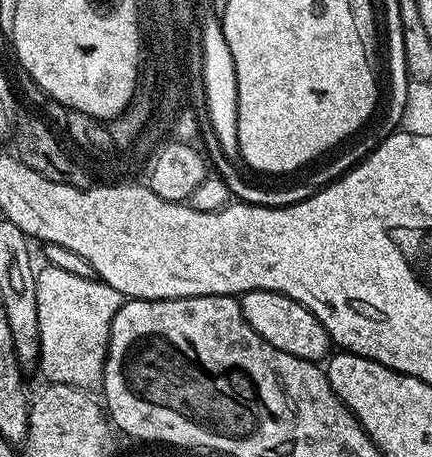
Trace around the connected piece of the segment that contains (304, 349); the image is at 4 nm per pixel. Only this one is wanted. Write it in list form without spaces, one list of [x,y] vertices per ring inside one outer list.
[[[248,291],[241,296],[240,302],[248,325],[252,325],[252,329],[256,329],[256,333],[260,333],[268,345],[276,345],[276,349],[292,353],[292,357],[311,361],[325,360],[331,354],[332,340],[324,325],[320,325],[318,318],[308,308],[292,301],[292,297],[275,291]]]

